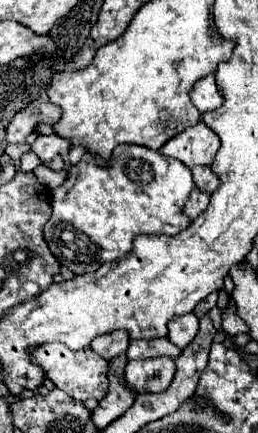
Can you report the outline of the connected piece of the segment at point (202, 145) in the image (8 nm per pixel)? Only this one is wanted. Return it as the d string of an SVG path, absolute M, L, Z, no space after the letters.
M199 121L191 129L185 129L167 141L167 145L161 147L161 153L183 161L187 167L213 165L219 153L219 137Z

